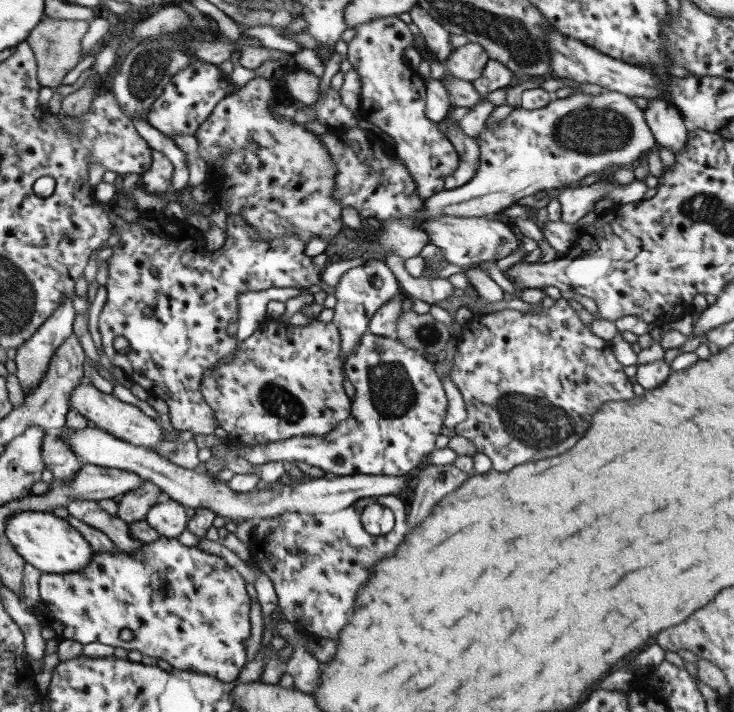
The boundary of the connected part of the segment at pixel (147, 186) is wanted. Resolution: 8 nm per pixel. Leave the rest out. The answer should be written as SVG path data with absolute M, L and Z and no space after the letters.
M158 149L152 150L152 158L152 166L141 174L142 188L150 195L162 197L161 194L168 192L170 188L170 180L174 176L174 165Z

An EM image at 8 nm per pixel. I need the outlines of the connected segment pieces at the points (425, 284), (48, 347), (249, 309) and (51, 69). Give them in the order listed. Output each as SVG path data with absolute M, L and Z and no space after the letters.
M386 253L383 257L386 266L392 270L396 280L398 280L401 288L411 294L415 299L420 299L430 305L437 304L438 301L452 296L454 286L448 281L448 278L427 278L421 276L415 278L411 276L404 267L404 258L398 253Z
M74 294L74 296L72 296L72 298L66 298L66 300L64 300L64 302L62 302L62 305L58 306L58 308L56 308L56 310L54 310L54 312L52 313L52 316L49 316L46 319L46 322L44 322L44 324L42 324L42 326L40 326L40 328L38 328L38 331L30 339L24 341L24 343L22 343L22 345L20 345L20 347L17 348L16 357L14 359L14 362L16 362L16 366L17 366L15 375L18 377L18 382L20 382L20 386L22 388L22 392L24 393L25 397L29 394L32 394L32 392L34 392L34 389L40 384L40 380L42 380L42 378L44 378L44 374L46 374L46 372L48 372L48 364L50 364L50 358L52 358L52 354L54 354L54 352L56 352L56 350L58 350L58 348L60 348L60 346L62 346L62 342L64 342L64 340L71 338L71 335L73 334L73 325L72 324L73 324L74 318L77 314L77 312L74 310L74 307L73 307L73 297L76 297L76 294Z
M312 284L308 288L270 288L262 292L244 292L238 296L238 331L235 335L237 346L239 342L248 339L266 320L266 306L270 300L286 302L302 293L320 292L321 286Z
M42 15L40 23L30 31L26 42L34 53L37 65L37 80L42 87L55 90L62 85L64 77L76 67L81 57L81 46L84 35L89 29L87 20L66 20Z

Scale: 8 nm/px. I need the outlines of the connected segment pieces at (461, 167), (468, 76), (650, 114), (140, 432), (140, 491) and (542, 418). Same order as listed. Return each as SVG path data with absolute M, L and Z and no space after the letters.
M449 122L447 138L454 145L460 157L458 168L445 178L445 190L453 190L464 186L474 178L480 162L480 145L472 133L465 131L458 125Z
M468 42L456 48L446 63L431 64L431 81L440 81L444 74L451 74L459 80L472 83L480 78L488 62L484 48L474 42Z
M652 98L643 112L655 142L672 150L674 154L686 147L689 125L674 103L670 103L667 98Z
M85 379L72 390L70 411L82 414L84 418L88 419L88 422L94 422L95 426L100 428L100 430L104 430L104 432L134 444L134 446L146 447L147 449L152 448L154 452L164 456L164 458L174 454L174 451L181 445L178 441L169 441L164 438L162 428L158 425L155 418L146 415L135 405L120 401L112 393L101 392L92 383L85 381Z
M144 479L138 487L124 493L121 502L118 502L116 514L127 523L144 520L148 510L165 498L165 492L158 485Z
M560 297L552 307L547 308L542 313L521 313L514 309L503 309L488 314L473 314L469 320L466 320L465 325L460 328L455 358L450 369L450 378L456 384L456 388L460 390L464 403L466 403L466 411L468 411L466 420L454 426L453 430L456 434L472 441L476 445L478 452L489 456L493 469L497 472L508 472L508 470L513 470L519 464L550 458L550 456L558 456L558 454L566 452L568 448L572 448L578 442L578 438L584 436L584 432L588 430L592 422L594 413L598 412L598 409L604 403L626 401L634 398L633 383L630 382L624 371L625 366L616 360L612 350L606 350L606 342L607 340L599 338L591 332L589 326L578 315L578 312L568 303L568 299L563 297Z

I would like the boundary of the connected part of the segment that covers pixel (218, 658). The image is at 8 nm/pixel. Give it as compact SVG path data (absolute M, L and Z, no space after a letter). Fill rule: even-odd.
M160 537L158 541L144 544L140 551L126 552L119 551L116 555L109 552L96 552L93 562L81 572L72 572L64 575L42 573L39 578L40 600L36 604L35 616L39 618L42 626L49 626L56 632L58 641L76 640L82 645L90 643L102 643L108 646L126 648L128 651L139 650L144 656L162 658L173 668L180 671L193 671L199 674L212 676L222 682L232 682L238 678L246 663L246 649L244 640L250 638L250 619L248 614L251 608L251 599L246 591L246 581L234 568L231 568L226 560L220 556L213 556L199 550L197 546L186 547L180 544L177 539ZM122 630L132 630L133 638L124 641L120 638Z

